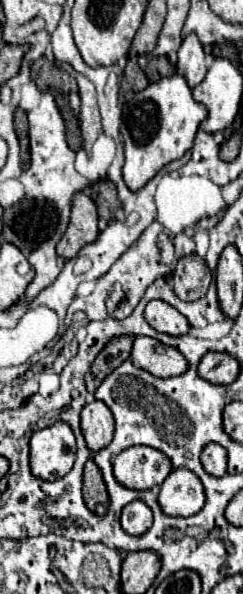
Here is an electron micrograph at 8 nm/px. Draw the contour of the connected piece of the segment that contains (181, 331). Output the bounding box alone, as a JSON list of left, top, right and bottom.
[145,301,189,337]

